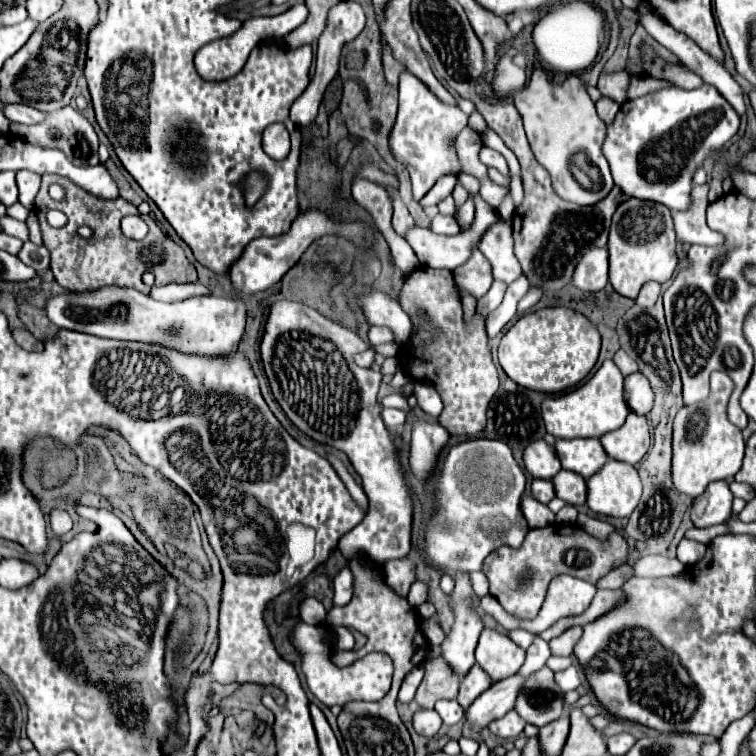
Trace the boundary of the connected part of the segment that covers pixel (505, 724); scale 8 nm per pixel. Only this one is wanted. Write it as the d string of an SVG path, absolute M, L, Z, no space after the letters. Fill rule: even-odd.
M510 710L504 718L494 720L494 722L488 726L488 730L490 730L492 734L496 734L498 738L518 738L520 732L524 730L524 726L526 726L526 722L520 720L520 716L516 716L514 710Z

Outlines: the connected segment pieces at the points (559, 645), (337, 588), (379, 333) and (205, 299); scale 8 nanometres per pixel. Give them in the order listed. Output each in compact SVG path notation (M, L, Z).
M574 626L574 628L566 630L562 636L550 640L550 652L554 656L570 656L576 638L580 638L580 632L582 632L582 628L580 626Z
M347 567L340 569L334 576L334 598L332 604L340 606L342 604L342 596L352 594L352 572Z
M372 326L368 330L368 340L370 344L384 344L384 342L392 342L392 332L388 332L388 328L378 328L378 326Z
M104 286L94 292L66 292L54 296L46 304L46 312L58 328L84 332L98 338L160 344L182 354L190 352L210 358L230 356L236 350L246 324L246 306L234 298L218 298L210 294L166 304L156 302L138 290L120 286Z

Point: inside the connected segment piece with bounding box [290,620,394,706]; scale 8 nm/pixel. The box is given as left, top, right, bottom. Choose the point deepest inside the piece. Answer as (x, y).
(360, 681)

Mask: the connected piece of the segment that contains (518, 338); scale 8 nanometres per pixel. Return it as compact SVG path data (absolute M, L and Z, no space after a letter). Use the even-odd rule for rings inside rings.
M554 306L522 316L500 340L498 360L502 370L524 388L538 392L564 392L580 384L594 368L600 354L600 332L572 308Z

